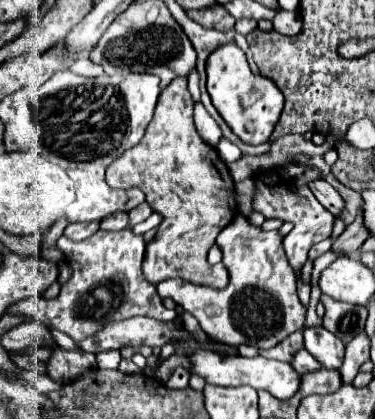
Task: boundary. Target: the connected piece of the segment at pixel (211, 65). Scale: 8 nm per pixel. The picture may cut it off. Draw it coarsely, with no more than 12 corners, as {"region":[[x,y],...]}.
{"region":[[243,50],[207,58],[207,90],[245,144],[269,140],[283,110]]}

